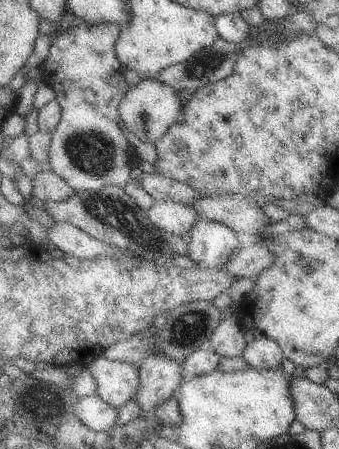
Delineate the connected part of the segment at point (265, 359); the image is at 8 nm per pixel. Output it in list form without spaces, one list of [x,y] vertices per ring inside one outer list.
[[[263,337],[248,344],[244,357],[250,365],[259,370],[279,370],[283,368],[286,354],[280,342]]]

